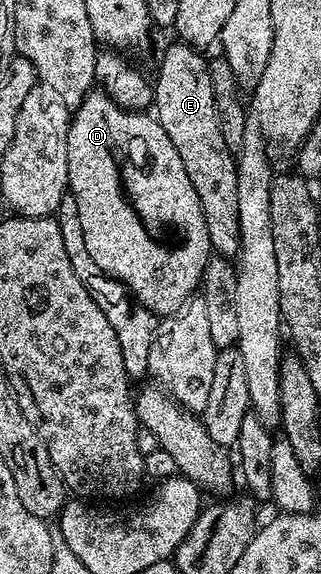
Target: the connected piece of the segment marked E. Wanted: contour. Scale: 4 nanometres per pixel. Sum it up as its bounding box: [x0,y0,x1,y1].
[154,43,240,255]

